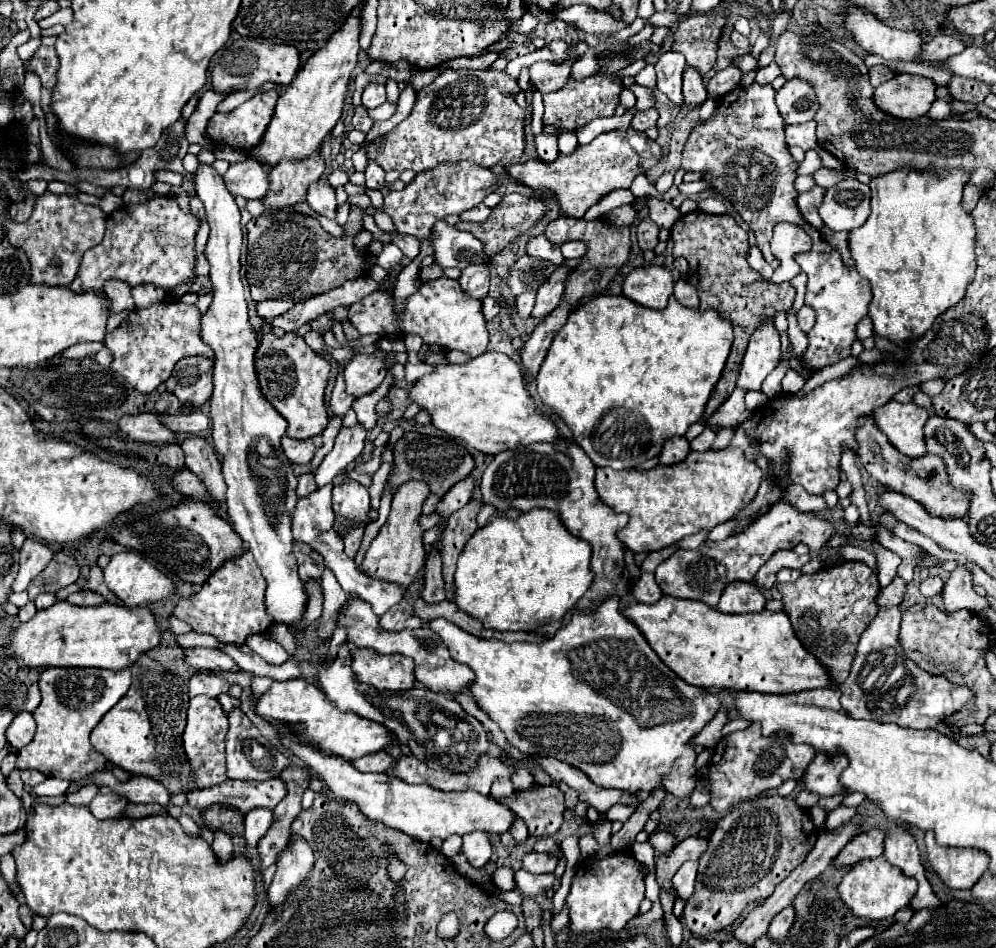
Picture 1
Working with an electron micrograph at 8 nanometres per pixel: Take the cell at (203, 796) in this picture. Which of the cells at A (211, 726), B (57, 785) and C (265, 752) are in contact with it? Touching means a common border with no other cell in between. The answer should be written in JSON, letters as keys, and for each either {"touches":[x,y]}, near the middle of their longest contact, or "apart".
{"A":{"touches":[207,787]},"B":"apart","C":{"touches":[253,780]}}

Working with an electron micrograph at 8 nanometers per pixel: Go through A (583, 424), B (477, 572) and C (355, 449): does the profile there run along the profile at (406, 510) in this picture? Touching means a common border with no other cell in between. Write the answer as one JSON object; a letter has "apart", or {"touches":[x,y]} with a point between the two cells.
{"A":"apart","B":"apart","C":"apart"}

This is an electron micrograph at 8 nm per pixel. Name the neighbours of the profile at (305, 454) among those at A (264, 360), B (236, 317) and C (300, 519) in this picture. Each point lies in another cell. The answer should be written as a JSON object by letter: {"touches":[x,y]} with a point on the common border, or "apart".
{"A":{"touches":[301,439]},"B":{"touches":[283,450]},"C":"apart"}

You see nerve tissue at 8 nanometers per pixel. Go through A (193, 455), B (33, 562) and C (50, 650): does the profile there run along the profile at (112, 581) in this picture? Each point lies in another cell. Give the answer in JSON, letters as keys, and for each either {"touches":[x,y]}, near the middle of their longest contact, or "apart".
{"A":"apart","B":"apart","C":{"touches":[132,606]}}

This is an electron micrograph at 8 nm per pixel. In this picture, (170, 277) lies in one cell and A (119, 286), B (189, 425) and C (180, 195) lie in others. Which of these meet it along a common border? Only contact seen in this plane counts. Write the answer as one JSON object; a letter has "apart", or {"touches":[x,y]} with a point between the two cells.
{"A":{"touches":[116,279]},"B":"apart","C":{"touches":[178,204]}}

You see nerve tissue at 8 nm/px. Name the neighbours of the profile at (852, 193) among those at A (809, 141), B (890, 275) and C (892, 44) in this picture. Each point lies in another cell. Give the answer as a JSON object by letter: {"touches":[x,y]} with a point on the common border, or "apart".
{"A":"apart","B":{"touches":[870,210]},"C":"apart"}

